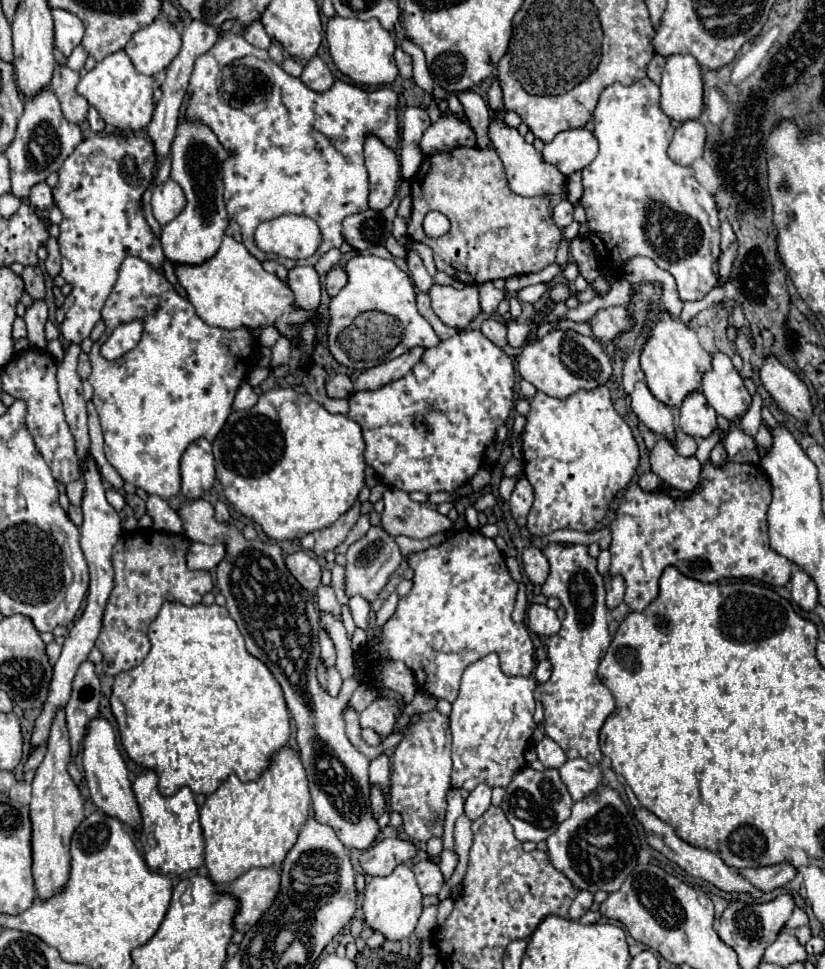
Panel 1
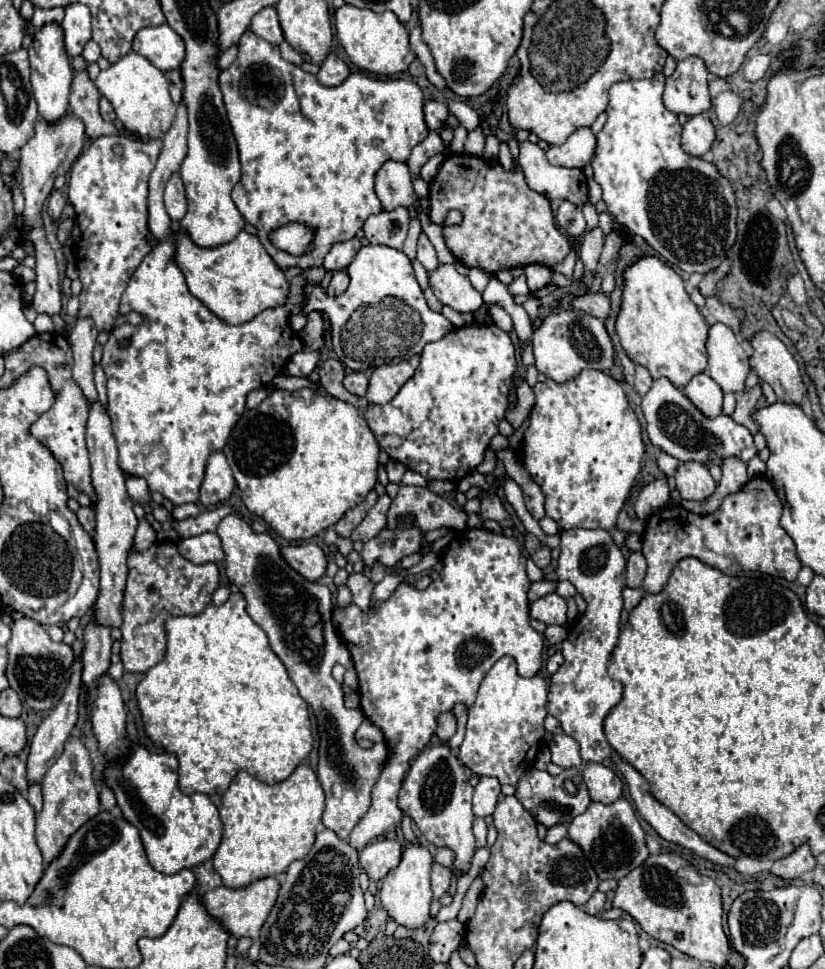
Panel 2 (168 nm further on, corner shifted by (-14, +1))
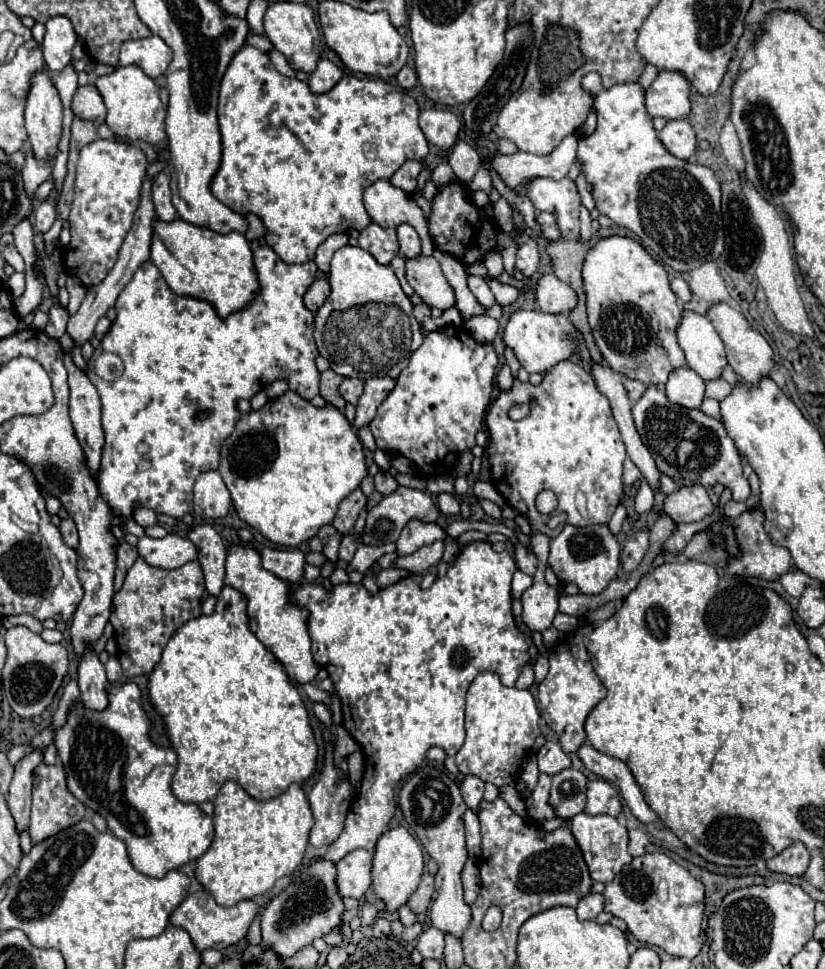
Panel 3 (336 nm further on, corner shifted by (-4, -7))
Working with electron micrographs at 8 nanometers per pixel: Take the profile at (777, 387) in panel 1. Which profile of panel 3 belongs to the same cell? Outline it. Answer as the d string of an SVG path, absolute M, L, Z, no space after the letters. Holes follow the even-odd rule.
M714 303L706 317L710 319L710 323L714 325L714 329L718 331L720 339L724 341L726 347L726 355L728 355L728 363L734 367L736 375L740 379L744 379L748 385L756 385L760 381L760 377L770 373L770 367L774 365L774 357L772 357L772 347L768 345L768 341L750 325L750 321L734 307L726 305L726 303Z

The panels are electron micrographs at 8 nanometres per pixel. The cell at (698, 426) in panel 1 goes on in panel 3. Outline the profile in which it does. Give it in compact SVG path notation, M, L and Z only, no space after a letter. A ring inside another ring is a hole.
M678 367L672 375L668 375L664 391L672 403L698 409L704 399L704 379L700 379L700 375L696 375L690 367Z

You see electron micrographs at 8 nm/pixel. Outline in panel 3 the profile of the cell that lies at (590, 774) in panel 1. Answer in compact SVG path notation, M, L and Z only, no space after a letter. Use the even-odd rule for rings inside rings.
M594 779L588 783L588 801L584 811L588 815L612 815L618 817L622 811L622 803L620 803L620 795L618 789L614 785L610 785L604 779Z

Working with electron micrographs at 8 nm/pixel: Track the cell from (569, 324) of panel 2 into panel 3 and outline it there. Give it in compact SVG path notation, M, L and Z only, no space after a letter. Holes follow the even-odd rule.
M520 309L508 319L508 325L504 329L506 347L510 347L516 353L520 365L528 373L542 373L544 375L558 361L570 359L572 353L578 353L580 351L578 345L582 341L584 339L578 333L578 329L562 313L552 315L552 313L542 313L542 311L524 311L524 309Z

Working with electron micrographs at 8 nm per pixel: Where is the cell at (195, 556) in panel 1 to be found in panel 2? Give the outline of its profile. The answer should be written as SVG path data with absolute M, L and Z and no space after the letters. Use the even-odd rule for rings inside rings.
M202 533L202 535L196 535L196 537L180 539L178 549L188 561L192 561L196 565L224 561L222 543L220 543L216 533Z

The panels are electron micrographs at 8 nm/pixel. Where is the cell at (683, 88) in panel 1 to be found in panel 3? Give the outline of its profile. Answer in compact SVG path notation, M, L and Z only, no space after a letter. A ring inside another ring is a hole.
M660 71L644 93L650 117L684 119L690 113L690 83L682 73Z

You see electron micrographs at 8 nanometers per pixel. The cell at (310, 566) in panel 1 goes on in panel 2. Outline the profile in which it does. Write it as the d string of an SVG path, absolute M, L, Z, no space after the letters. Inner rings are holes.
M316 543L282 547L282 557L294 571L298 571L308 581L318 581L326 573L328 559Z

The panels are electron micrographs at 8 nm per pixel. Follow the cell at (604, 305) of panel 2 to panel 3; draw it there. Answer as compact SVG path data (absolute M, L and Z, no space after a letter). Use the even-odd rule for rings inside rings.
M552 273L540 275L534 285L534 297L542 311L546 313L570 313L576 307L576 293L566 283L558 281Z

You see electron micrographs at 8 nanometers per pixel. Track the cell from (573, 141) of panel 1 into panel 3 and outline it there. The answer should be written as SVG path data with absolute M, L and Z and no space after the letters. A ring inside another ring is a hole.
M568 135L550 155L534 155L526 151L516 151L512 155L496 155L492 159L492 169L510 189L522 193L526 183L536 177L564 179L570 165L576 161L576 147L578 139L574 135Z

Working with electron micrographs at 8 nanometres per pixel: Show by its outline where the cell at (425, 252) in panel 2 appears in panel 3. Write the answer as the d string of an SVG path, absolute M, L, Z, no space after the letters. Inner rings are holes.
M408 223L398 225L398 243L400 243L400 253L408 259L418 257L420 255L420 237L416 233L416 229Z

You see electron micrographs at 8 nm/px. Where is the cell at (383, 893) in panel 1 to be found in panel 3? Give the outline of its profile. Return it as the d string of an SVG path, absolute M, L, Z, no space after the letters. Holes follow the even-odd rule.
M394 827L382 833L372 857L372 885L378 899L386 905L388 911L396 911L400 905L408 901L408 897L416 891L420 883L422 869L424 869L422 849L406 827Z

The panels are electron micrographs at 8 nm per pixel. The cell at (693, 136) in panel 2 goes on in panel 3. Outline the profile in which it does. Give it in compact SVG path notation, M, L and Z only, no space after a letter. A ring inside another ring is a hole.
M686 119L668 121L666 127L658 133L662 145L678 159L690 159L696 149L696 137L692 125Z

